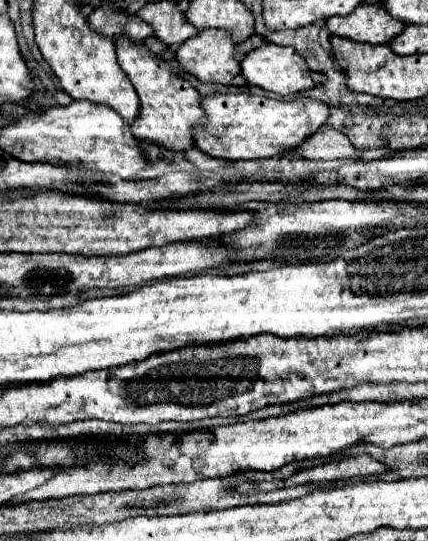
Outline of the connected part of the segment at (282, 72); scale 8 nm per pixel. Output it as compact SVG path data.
M261 45L247 53L247 57L241 61L241 75L247 79L247 83L257 85L261 89L279 93L279 95L289 95L289 93L299 93L313 89L315 83L311 79L311 71L305 63L305 59L291 47L279 47L279 45Z

